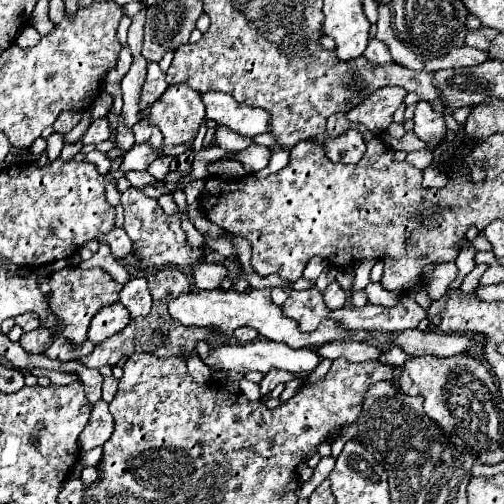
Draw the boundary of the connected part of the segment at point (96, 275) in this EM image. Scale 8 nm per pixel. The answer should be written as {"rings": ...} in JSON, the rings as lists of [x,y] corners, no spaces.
{"rings":[[[66,266],[66,268],[50,274],[48,284],[52,288],[50,308],[62,326],[60,336],[64,336],[74,348],[80,348],[86,342],[90,320],[94,318],[94,314],[98,314],[98,310],[118,302],[118,292],[122,290],[122,284],[118,284],[114,278],[110,278],[110,274],[102,268],[82,270],[82,268]]]}

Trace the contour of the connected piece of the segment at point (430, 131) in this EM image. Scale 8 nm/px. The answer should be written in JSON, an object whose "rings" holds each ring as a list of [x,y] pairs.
{"rings":[[[424,100],[416,102],[414,132],[422,140],[442,140],[444,132],[446,132],[444,116],[434,112],[434,108],[428,102],[424,102]]]}

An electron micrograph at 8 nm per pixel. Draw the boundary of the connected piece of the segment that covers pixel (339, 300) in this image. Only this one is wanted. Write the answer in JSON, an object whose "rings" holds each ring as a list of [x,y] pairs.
{"rings":[[[332,282],[332,284],[322,292],[322,296],[324,296],[324,302],[326,302],[326,306],[328,306],[330,310],[338,310],[338,308],[342,308],[344,302],[346,302],[346,292],[340,288],[338,282]]]}

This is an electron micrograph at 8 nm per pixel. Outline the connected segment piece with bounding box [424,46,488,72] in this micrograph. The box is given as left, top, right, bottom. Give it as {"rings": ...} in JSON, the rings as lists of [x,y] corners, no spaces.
{"rings":[[[452,48],[446,56],[428,60],[424,64],[424,72],[438,72],[442,68],[462,68],[462,66],[476,66],[480,62],[488,60],[488,52],[480,52],[476,48]]]}

